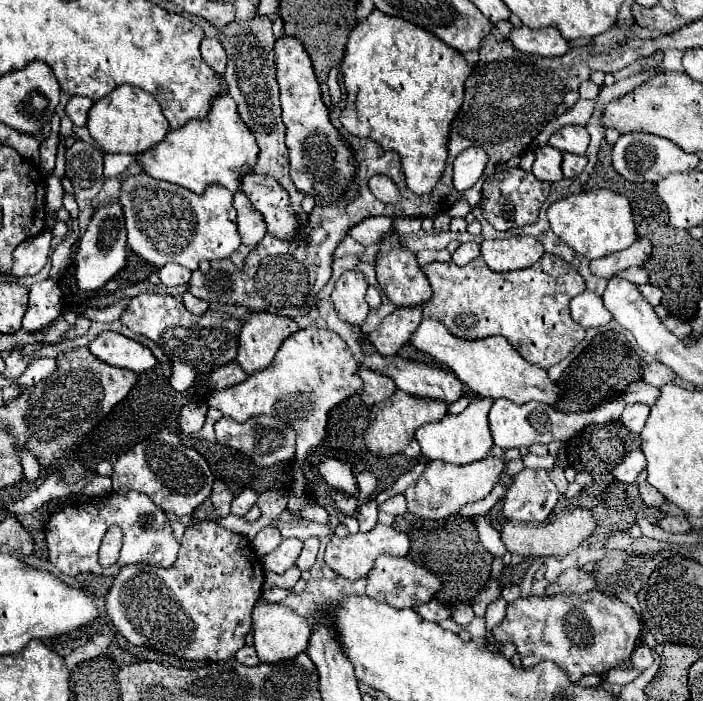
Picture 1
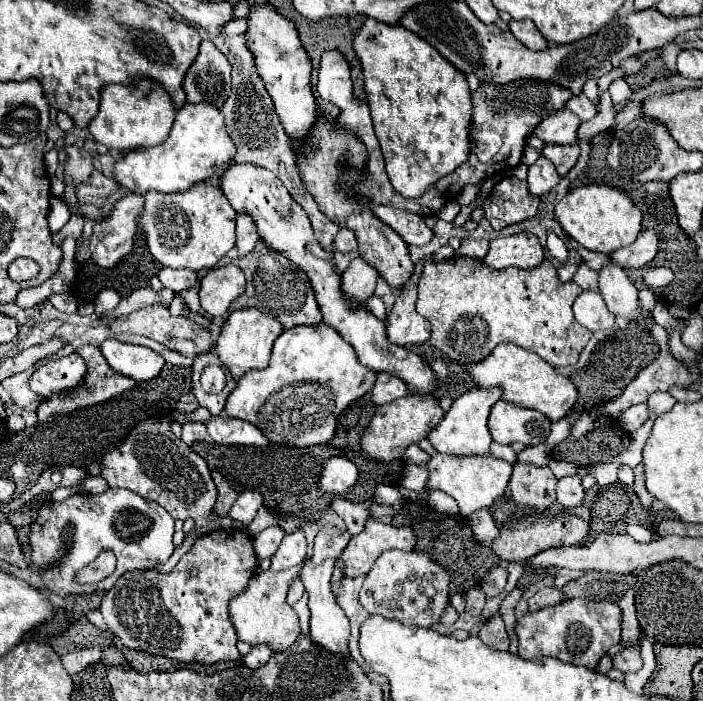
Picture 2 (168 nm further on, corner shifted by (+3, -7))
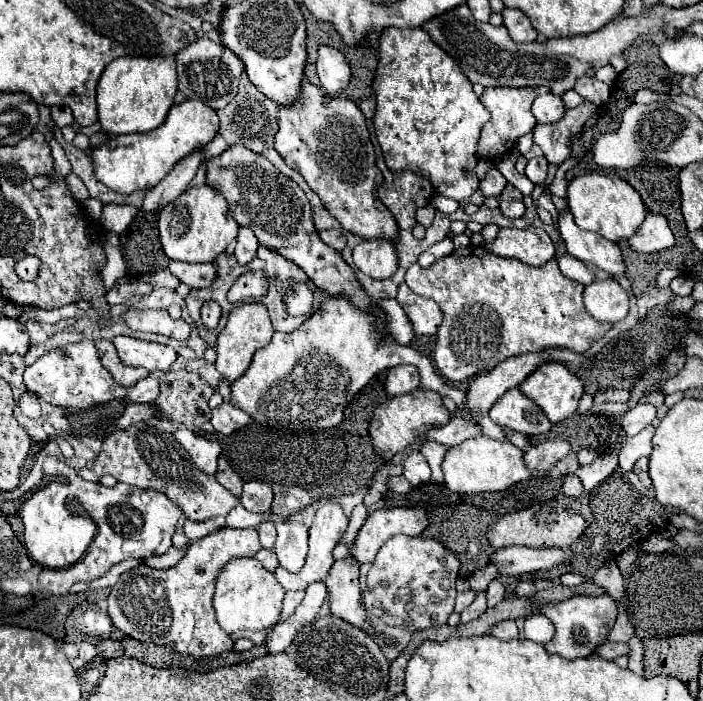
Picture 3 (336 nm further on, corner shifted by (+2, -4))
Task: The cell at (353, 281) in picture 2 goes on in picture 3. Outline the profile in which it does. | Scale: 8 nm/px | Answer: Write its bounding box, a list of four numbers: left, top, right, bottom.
[352,240,398,278]

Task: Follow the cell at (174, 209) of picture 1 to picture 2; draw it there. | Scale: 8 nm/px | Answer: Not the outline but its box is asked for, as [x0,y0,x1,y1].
[141,183,235,271]

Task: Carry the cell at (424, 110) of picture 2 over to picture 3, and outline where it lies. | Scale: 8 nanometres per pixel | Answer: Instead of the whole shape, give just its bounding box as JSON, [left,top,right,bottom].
[373,28,490,202]

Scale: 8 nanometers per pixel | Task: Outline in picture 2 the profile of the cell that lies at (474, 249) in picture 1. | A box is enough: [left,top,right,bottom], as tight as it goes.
[457,239,489,259]

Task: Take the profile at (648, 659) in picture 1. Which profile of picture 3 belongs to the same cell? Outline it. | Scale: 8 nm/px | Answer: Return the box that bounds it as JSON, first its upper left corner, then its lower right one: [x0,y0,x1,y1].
[596,642,630,660]

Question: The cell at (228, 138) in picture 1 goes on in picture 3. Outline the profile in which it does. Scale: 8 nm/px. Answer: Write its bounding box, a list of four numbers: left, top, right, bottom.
[92,100,218,194]

